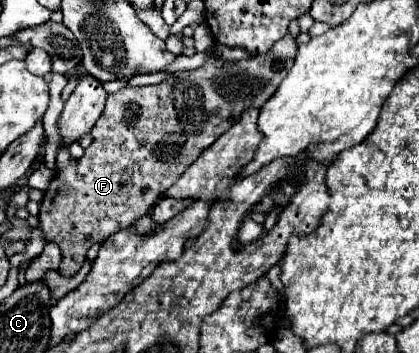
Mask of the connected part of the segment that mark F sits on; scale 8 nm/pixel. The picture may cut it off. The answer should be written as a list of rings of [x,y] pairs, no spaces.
[[[286,35],[266,55],[242,59],[236,63],[220,61],[216,49],[208,49],[206,55],[208,57],[202,67],[176,71],[158,85],[124,87],[116,93],[110,93],[106,99],[106,109],[92,129],[94,141],[82,159],[70,159],[68,147],[58,149],[58,171],[48,191],[44,193],[38,219],[46,241],[58,243],[62,251],[62,265],[58,269],[60,275],[76,275],[86,261],[88,249],[94,243],[104,241],[122,227],[130,227],[136,219],[148,215],[148,209],[158,201],[160,193],[166,191],[200,157],[204,149],[208,149],[224,131],[228,131],[244,111],[252,107],[260,109],[274,95],[280,81],[290,71],[296,57],[296,41]]]

